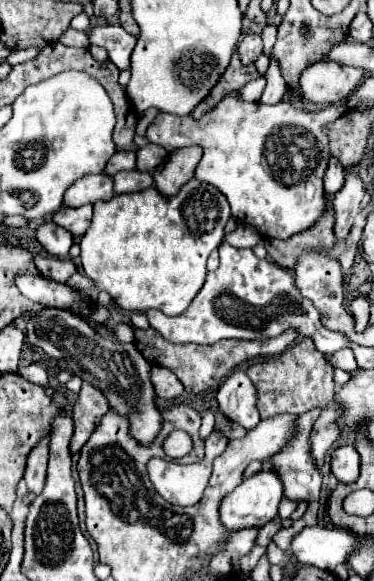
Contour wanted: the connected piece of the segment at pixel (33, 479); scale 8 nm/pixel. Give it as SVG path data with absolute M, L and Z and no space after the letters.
M44 437L30 453L24 471L24 481L34 495L40 495L46 483L46 463L48 463L48 437Z

